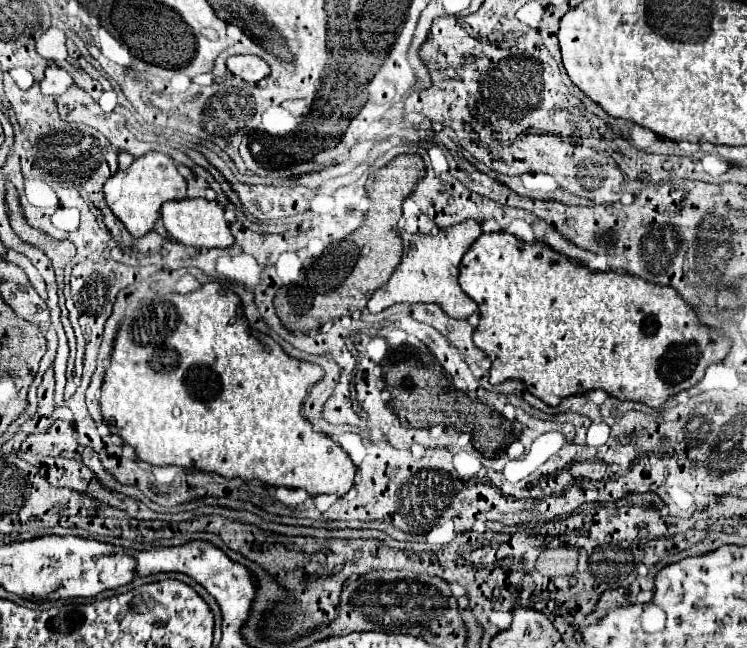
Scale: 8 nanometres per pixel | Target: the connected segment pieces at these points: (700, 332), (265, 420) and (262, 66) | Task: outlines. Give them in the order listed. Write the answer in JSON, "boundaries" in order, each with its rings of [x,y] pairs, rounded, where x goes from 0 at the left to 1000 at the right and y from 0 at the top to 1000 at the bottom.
{"boundaries":[[[[645,360],[616,406],[616,443],[640,468],[643,502],[635,529],[656,551],[656,594],[693,585],[704,600],[744,628],[755,613],[809,600],[830,619],[857,619],[881,631],[897,610],[932,594],[953,560],[967,557],[977,526],[942,505],[929,477],[900,446],[841,421],[795,421],[739,387],[731,375],[701,375],[683,360]]],[[[281,434],[273,437],[268,446],[241,455],[241,452],[225,452],[225,455],[209,455],[206,461],[201,461],[198,468],[193,468],[190,474],[182,477],[182,483],[177,489],[169,489],[161,498],[161,511],[150,539],[150,554],[147,554],[147,566],[139,576],[139,594],[137,594],[137,613],[134,613],[134,631],[137,631],[137,644],[139,653],[147,659],[150,668],[161,671],[163,681],[174,690],[179,690],[182,705],[187,711],[195,711],[201,718],[236,718],[244,724],[265,724],[273,730],[292,730],[303,739],[327,739],[327,742],[337,742],[345,739],[356,748],[364,752],[388,752],[388,755],[410,755],[415,764],[428,764],[428,761],[444,761],[444,764],[463,764],[471,748],[474,748],[474,733],[477,733],[477,721],[469,711],[469,705],[458,696],[455,687],[450,687],[442,674],[420,668],[418,656],[402,640],[402,628],[404,628],[404,616],[412,606],[412,600],[426,591],[434,579],[434,573],[412,557],[399,557],[386,551],[378,535],[361,520],[353,517],[348,511],[340,511],[329,489],[321,486],[319,480],[316,486],[305,477],[308,458],[313,455],[305,446],[295,446],[292,434]]],[[[316,85],[316,88],[308,88],[303,100],[311,116],[319,116],[332,128],[345,128],[361,113],[361,103],[356,100],[356,94],[351,94],[343,85]]]]}

